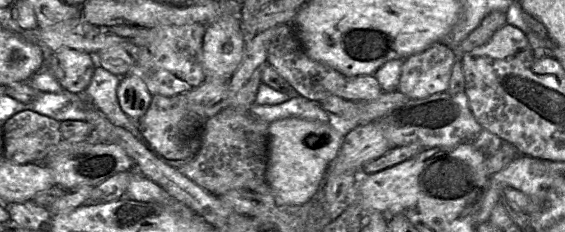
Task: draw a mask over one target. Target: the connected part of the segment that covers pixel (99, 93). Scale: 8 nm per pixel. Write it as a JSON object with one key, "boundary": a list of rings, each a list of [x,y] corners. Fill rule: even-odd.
{"boundary":[[[96,56],[95,59],[97,67],[83,95],[100,109],[113,124],[126,129],[147,145],[137,123],[130,119],[118,102],[117,90],[121,78],[98,65]]]}

